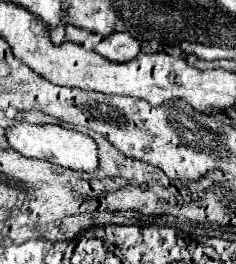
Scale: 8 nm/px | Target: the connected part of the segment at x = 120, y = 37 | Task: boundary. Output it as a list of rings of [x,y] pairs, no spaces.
[[[114,33],[104,37],[94,51],[102,57],[106,57],[108,61],[114,63],[126,63],[130,61],[134,55],[140,53],[140,43],[136,39],[132,39],[128,33]]]

